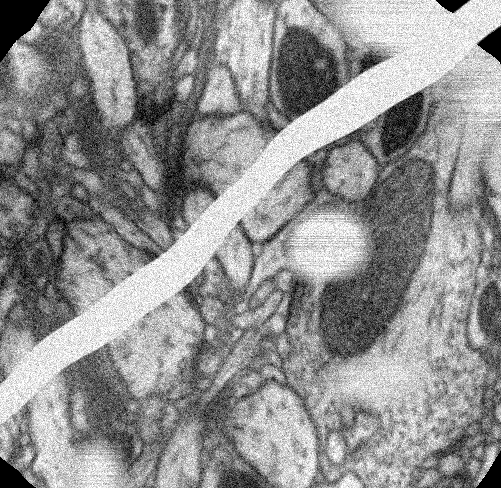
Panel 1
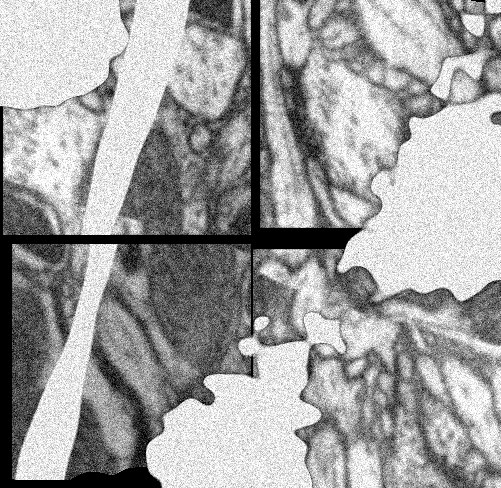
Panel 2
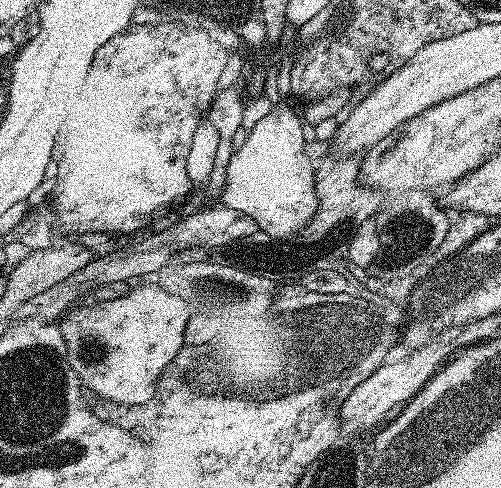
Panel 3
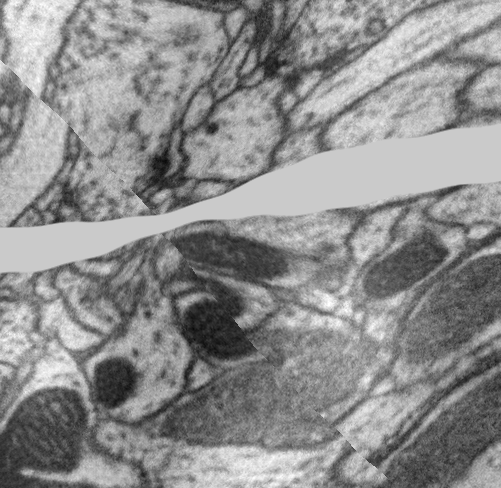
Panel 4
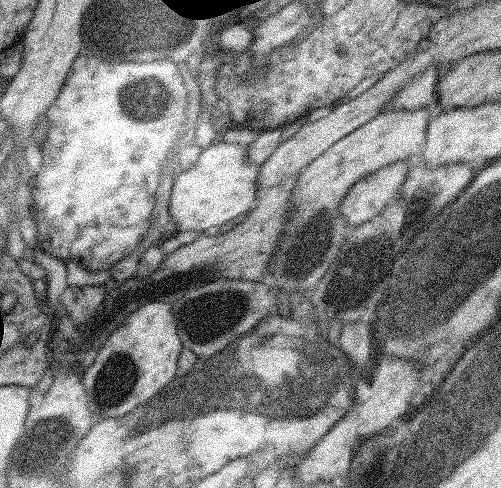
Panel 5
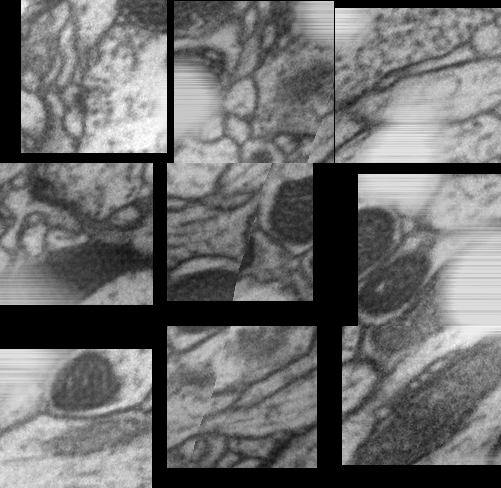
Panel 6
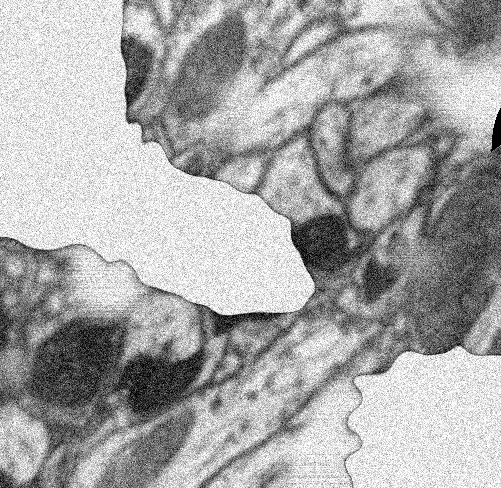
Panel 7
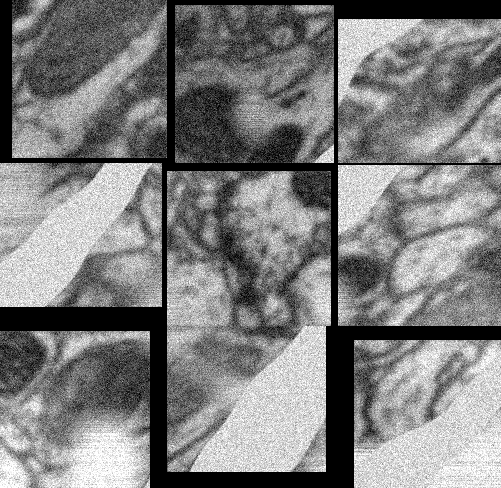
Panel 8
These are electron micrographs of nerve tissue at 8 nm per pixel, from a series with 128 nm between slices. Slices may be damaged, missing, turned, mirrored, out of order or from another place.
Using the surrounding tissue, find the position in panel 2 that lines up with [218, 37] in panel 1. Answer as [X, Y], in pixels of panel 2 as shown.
[364, 421]

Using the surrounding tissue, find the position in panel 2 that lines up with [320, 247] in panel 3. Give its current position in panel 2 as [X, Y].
[284, 324]

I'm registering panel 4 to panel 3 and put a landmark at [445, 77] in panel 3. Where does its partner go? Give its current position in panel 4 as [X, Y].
[437, 36]

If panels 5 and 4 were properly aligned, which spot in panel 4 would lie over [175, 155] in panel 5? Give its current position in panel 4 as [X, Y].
[192, 92]

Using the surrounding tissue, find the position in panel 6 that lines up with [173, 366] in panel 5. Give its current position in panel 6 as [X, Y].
[146, 390]

